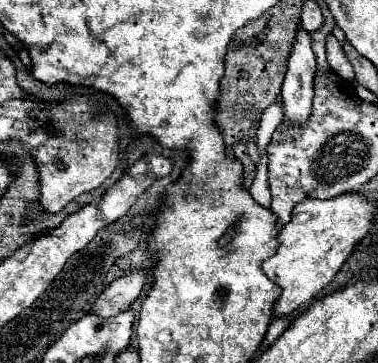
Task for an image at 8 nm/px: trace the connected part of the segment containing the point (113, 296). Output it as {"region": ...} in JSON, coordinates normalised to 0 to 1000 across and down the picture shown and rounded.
{"region":[[[368,738],[368,744],[357,744],[357,749],[336,755],[336,760],[294,777],[267,804],[267,815],[246,837],[241,860],[262,865],[272,876],[310,871],[315,860],[325,860],[325,854],[336,854],[347,843],[347,832],[373,810],[373,799],[389,782],[389,771],[394,771],[394,749]]]}

